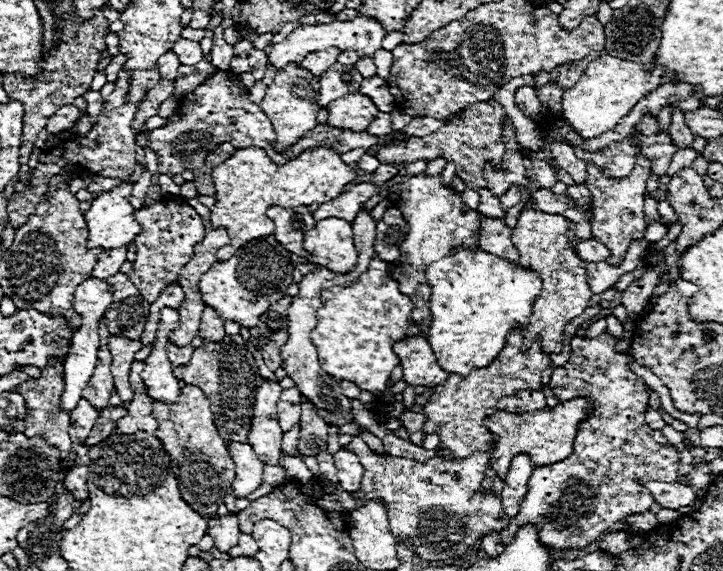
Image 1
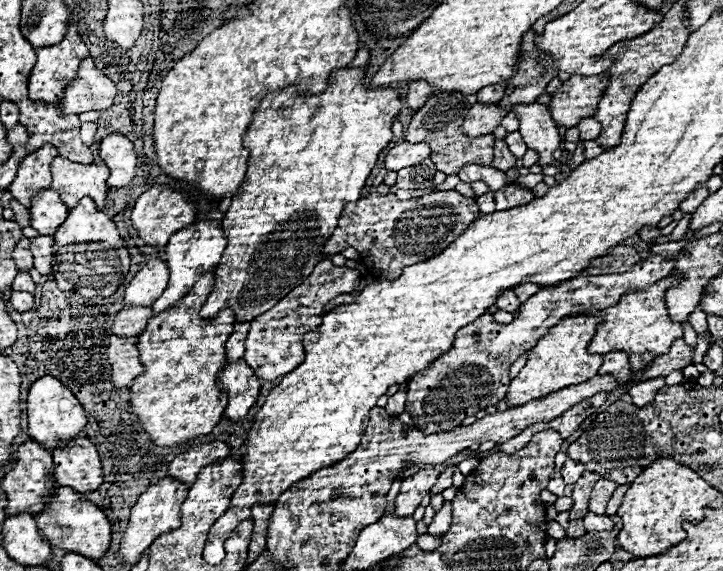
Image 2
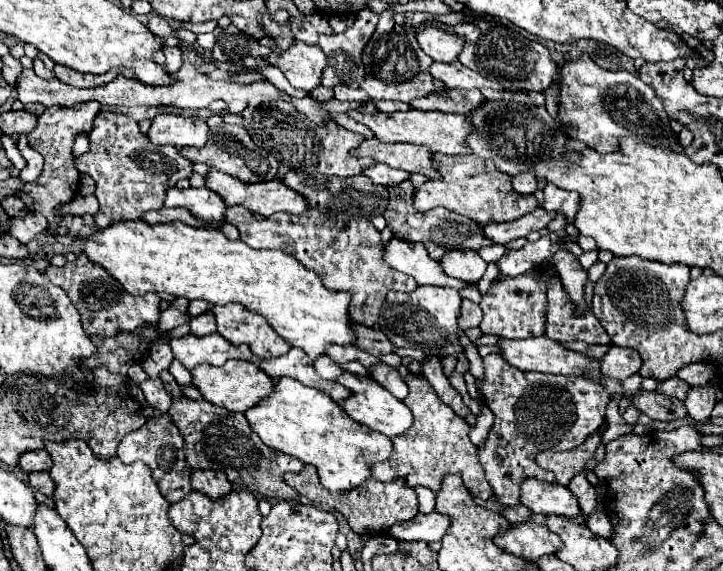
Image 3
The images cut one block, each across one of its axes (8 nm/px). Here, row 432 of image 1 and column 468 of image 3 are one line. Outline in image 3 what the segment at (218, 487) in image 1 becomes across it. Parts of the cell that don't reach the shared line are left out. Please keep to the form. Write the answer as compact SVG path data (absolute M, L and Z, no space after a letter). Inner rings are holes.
M472 154L440 156L440 160L436 160L436 170L442 176L440 180L426 180L420 188L414 190L414 208L418 212L442 206L486 226L492 222L510 222L522 218L530 210L538 208L538 200L532 194L516 194L512 190L510 176L498 172L490 160L482 160Z

